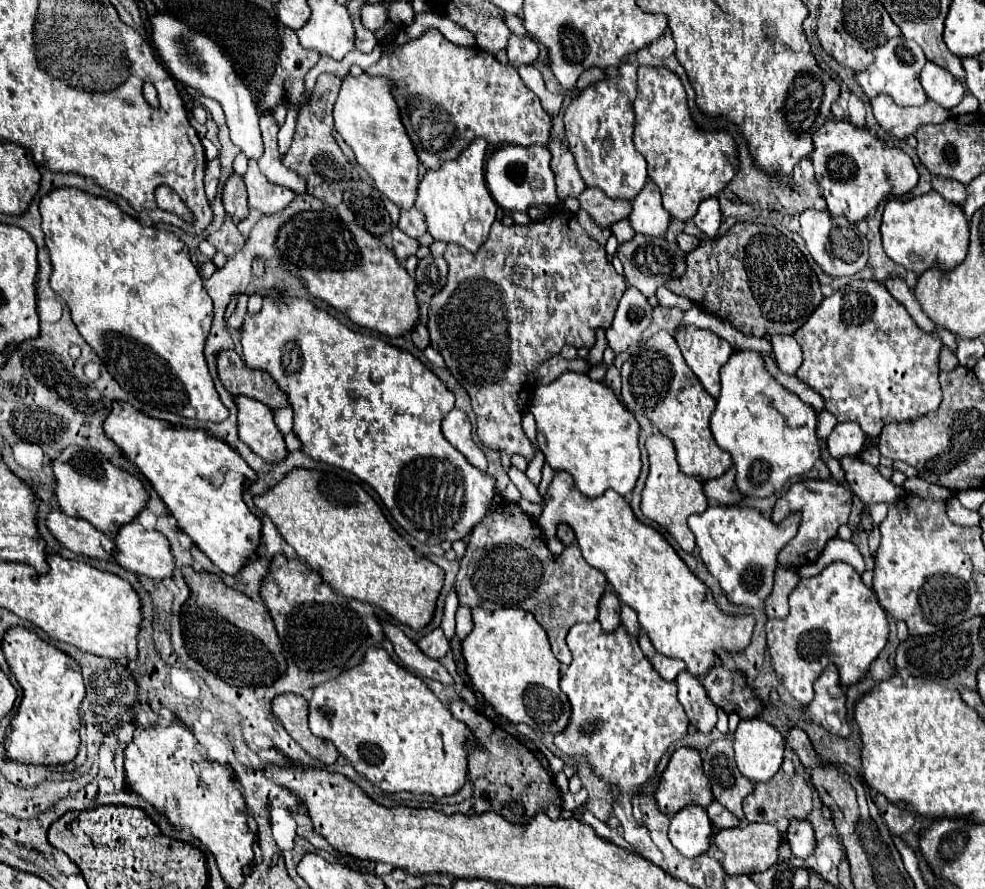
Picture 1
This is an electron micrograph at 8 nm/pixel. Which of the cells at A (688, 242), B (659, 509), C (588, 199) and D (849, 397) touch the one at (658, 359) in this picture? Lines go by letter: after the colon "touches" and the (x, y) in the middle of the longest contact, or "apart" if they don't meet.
A: apart
B: touches (676, 458)
C: apart
D: apart

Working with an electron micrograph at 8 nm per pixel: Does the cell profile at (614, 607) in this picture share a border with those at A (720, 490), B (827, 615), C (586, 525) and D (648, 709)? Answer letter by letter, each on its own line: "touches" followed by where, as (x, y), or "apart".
A: apart
B: apart
C: touches (616, 594)
D: touches (603, 630)

